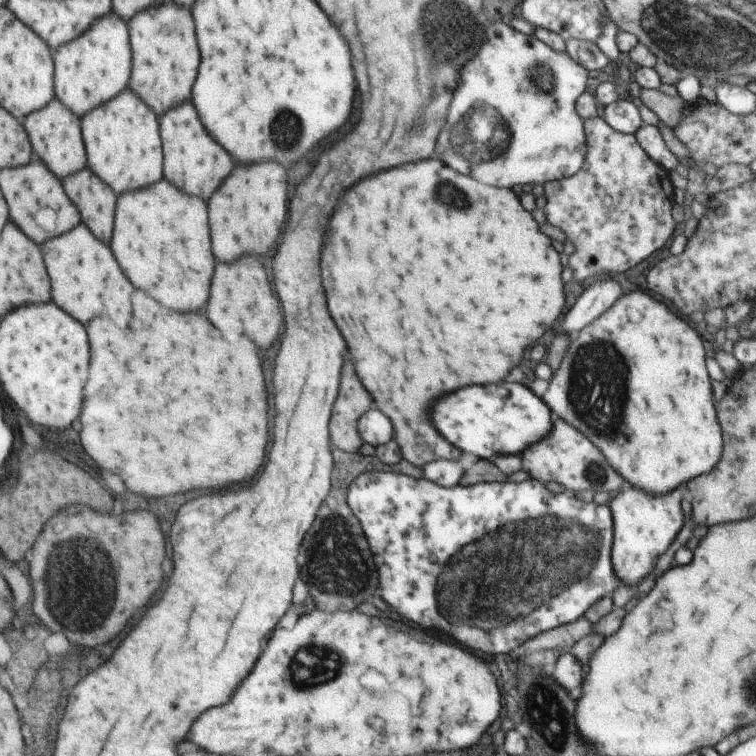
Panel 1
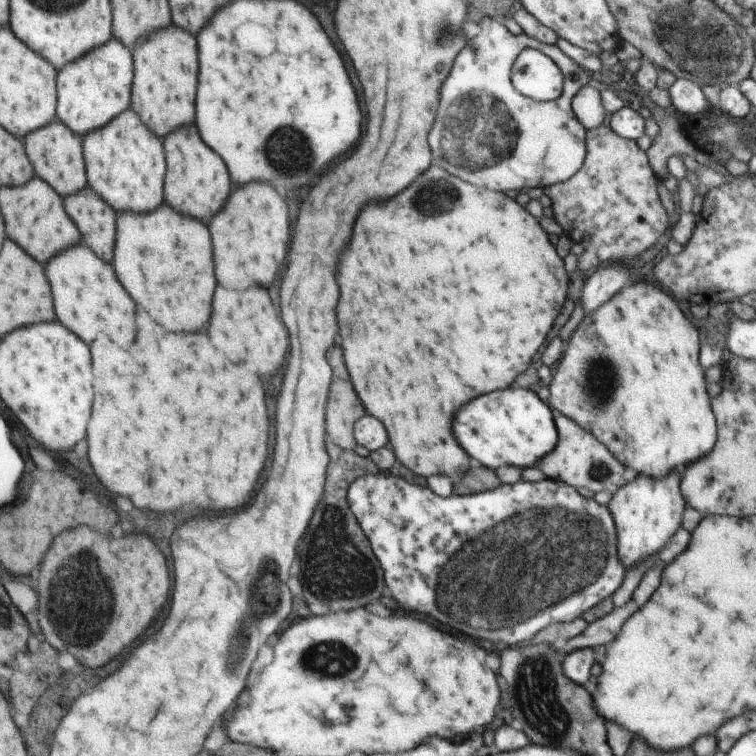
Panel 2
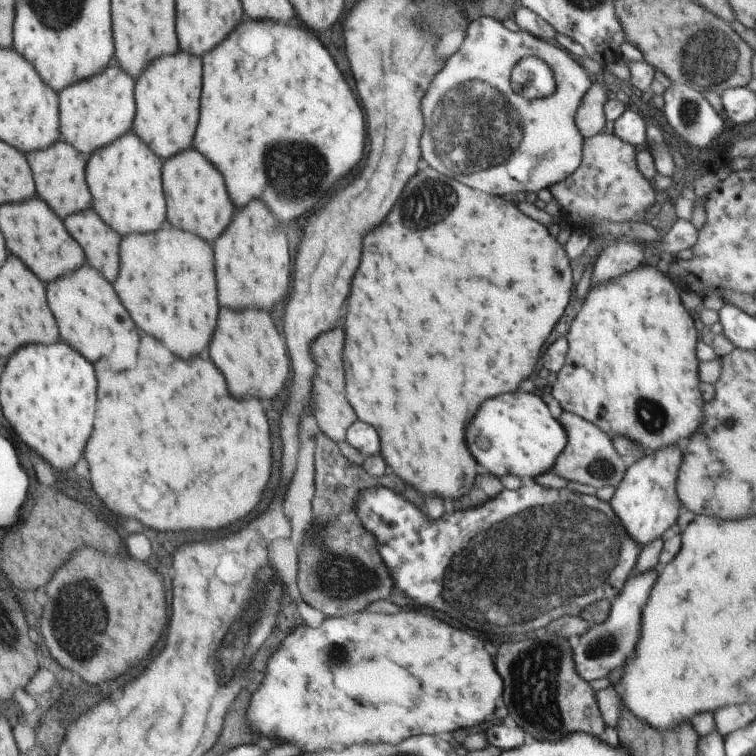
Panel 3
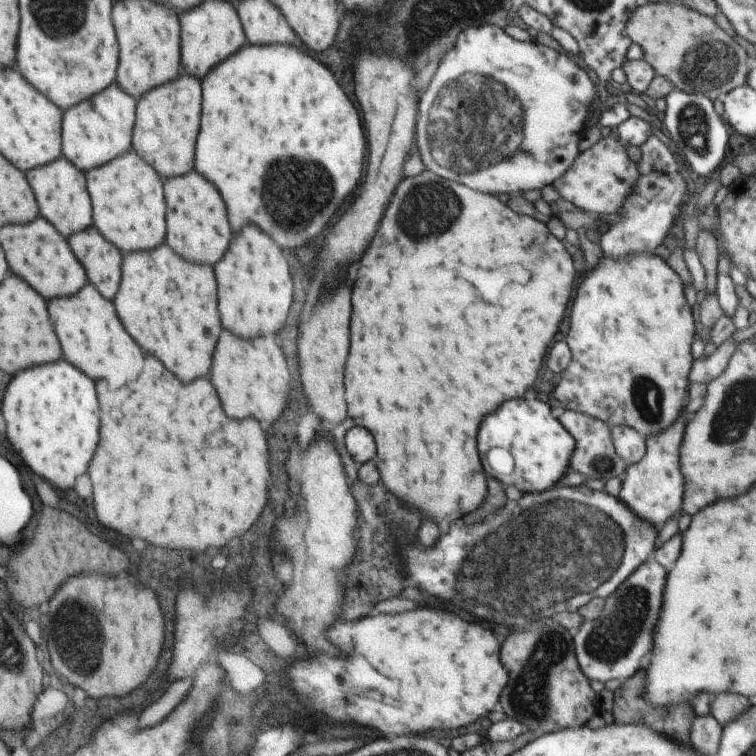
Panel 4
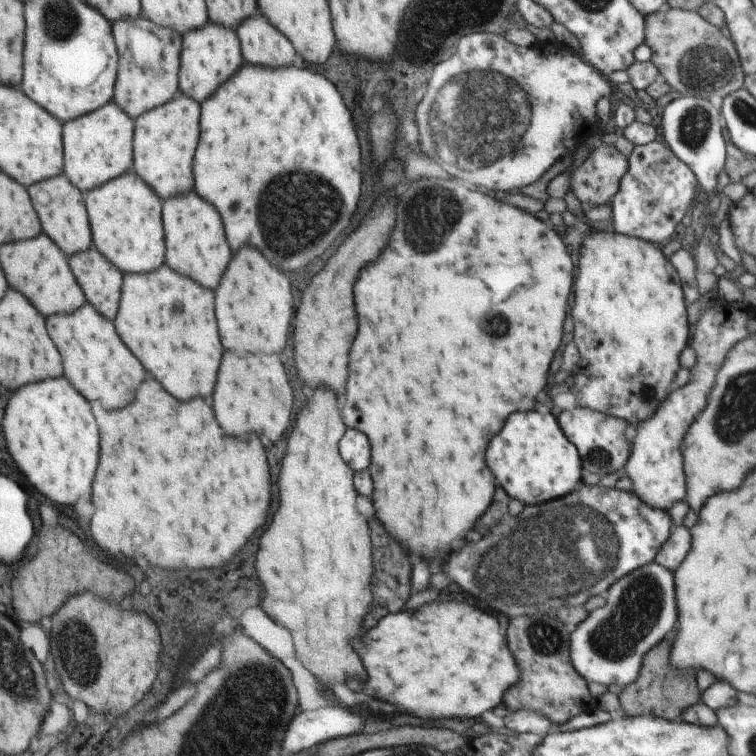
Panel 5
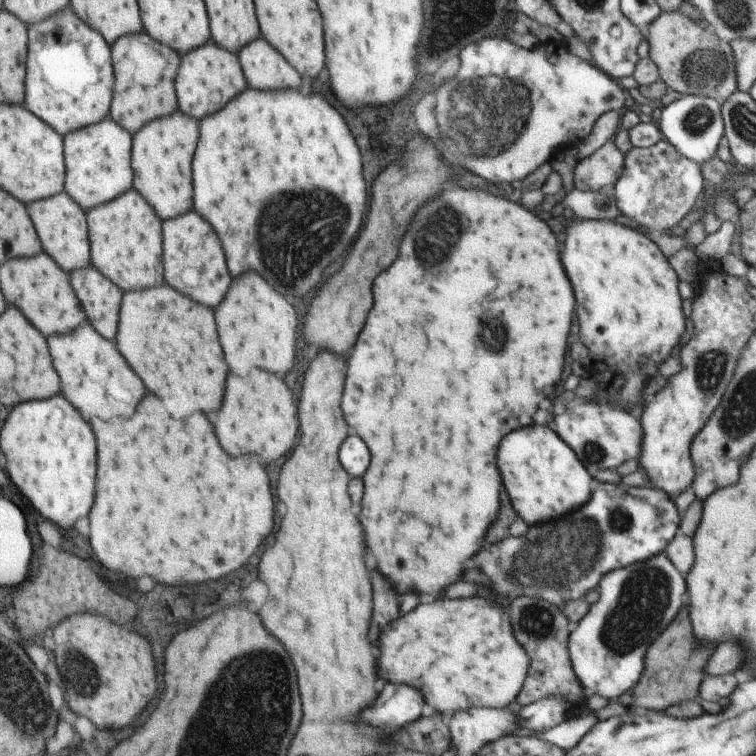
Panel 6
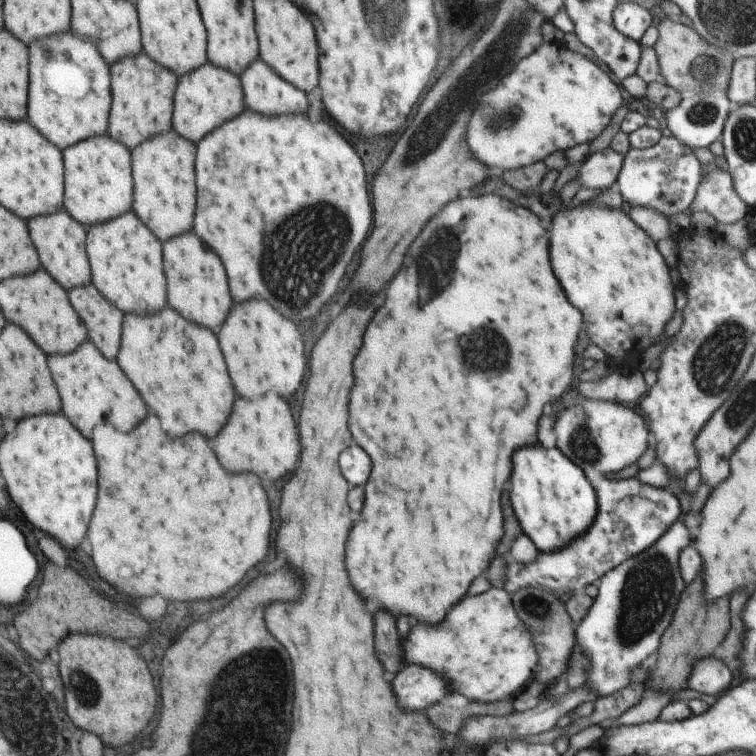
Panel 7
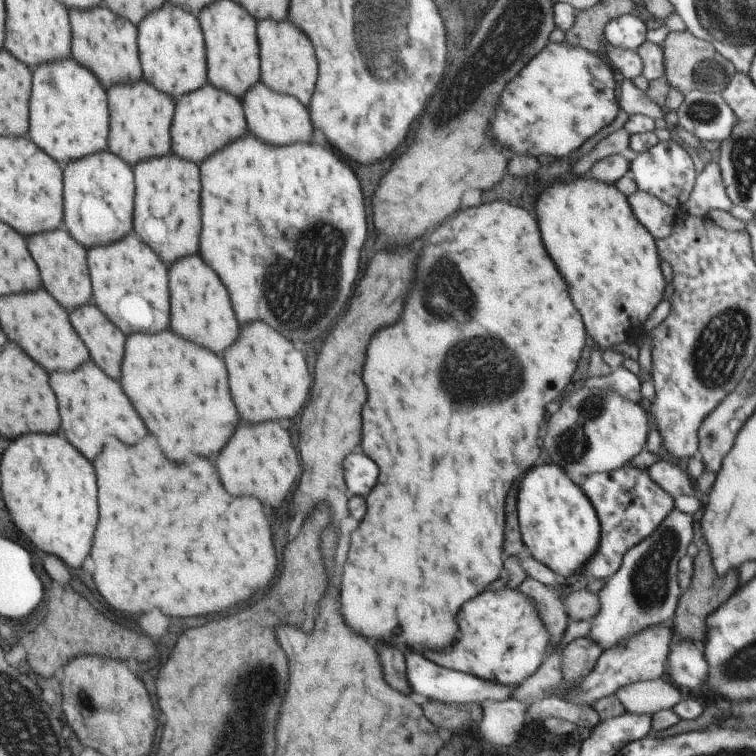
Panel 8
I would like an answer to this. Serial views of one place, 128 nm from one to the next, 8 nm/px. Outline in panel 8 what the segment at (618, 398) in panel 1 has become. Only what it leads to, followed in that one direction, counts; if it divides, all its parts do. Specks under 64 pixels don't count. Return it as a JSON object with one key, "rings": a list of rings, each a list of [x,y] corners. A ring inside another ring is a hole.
{"rings":[[[588,173],[574,176],[570,184],[552,184],[538,200],[536,214],[552,262],[558,266],[564,282],[570,286],[570,298],[582,314],[587,333],[596,345],[606,349],[612,342],[612,334],[618,334],[618,342],[638,340],[644,332],[644,322],[664,298],[666,282],[660,269],[661,258],[655,238],[640,224],[630,208],[627,196],[614,184],[598,182]]]}

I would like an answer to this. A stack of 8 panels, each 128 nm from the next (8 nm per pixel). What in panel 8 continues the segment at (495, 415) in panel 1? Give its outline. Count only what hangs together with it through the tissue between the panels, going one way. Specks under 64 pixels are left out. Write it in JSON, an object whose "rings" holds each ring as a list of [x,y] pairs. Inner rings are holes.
{"rings":[[[542,464],[524,474],[518,490],[518,520],[525,548],[560,578],[582,574],[582,568],[598,550],[600,523],[596,509],[558,464]]]}

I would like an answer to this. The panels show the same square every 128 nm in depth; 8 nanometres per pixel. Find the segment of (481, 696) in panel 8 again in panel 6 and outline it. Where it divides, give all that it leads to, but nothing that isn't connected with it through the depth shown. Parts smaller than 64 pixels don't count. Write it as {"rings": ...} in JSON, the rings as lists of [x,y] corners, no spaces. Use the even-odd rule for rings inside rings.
{"rings":[[[386,684],[380,696],[372,702],[372,706],[364,708],[358,714],[358,722],[368,724],[378,730],[386,728],[402,728],[404,724],[416,720],[422,712],[424,700],[418,690],[410,686]]]}

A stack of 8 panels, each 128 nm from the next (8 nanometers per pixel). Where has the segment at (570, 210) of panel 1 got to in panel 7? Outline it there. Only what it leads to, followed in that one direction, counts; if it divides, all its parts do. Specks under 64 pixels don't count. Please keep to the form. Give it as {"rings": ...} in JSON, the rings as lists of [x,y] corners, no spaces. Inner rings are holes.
{"rings":[[[610,147],[587,156],[577,176],[581,188],[602,190],[612,186],[617,181],[624,159]]]}

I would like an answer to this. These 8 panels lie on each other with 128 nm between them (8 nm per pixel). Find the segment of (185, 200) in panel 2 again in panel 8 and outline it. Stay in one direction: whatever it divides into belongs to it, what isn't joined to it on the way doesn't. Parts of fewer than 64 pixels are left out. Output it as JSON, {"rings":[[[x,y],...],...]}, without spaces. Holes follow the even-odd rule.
{"rings":[[[198,254],[182,258],[176,265],[169,266],[169,274],[172,294],[172,322],[169,329],[180,338],[198,342],[214,352],[226,350],[238,338],[238,322],[218,274]]]}

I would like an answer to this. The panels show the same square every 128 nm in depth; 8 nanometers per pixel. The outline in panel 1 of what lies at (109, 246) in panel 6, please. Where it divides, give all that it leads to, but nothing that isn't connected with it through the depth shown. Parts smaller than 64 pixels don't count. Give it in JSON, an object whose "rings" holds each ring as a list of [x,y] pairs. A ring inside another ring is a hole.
{"rings":[[[131,87],[122,90],[112,102],[86,114],[81,118],[81,126],[86,126],[88,168],[113,187],[118,196],[134,188],[152,186],[162,178],[163,146],[157,115]]]}

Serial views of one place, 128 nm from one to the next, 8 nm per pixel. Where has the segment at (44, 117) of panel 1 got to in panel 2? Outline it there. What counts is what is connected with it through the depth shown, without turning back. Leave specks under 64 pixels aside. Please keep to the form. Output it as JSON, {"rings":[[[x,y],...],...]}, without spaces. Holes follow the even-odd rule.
{"rings":[[[55,120],[44,129],[29,134],[24,140],[25,150],[28,152],[30,162],[34,162],[35,176],[45,180],[58,194],[80,194],[86,188],[86,169],[82,156],[82,139],[65,123]]]}

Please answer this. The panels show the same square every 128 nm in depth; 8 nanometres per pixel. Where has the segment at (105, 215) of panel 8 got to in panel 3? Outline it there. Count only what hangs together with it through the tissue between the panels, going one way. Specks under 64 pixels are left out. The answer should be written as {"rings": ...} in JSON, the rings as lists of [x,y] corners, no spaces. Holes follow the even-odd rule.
{"rings":[[[112,62],[105,73],[89,81],[76,82],[69,89],[62,90],[59,92],[61,138],[87,158],[112,145],[133,128],[132,120],[136,114],[134,91],[134,78],[130,78],[116,62]]]}

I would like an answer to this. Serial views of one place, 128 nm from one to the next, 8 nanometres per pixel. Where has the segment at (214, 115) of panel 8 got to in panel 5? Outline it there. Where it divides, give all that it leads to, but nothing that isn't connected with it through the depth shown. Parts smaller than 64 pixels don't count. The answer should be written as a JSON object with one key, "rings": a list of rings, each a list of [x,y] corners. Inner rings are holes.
{"rings":[[[206,22],[200,30],[184,34],[184,48],[181,49],[180,92],[198,98],[202,102],[206,96],[210,96],[228,76],[232,76],[240,66],[243,58],[241,53],[241,41],[237,31],[222,26],[221,23]]]}

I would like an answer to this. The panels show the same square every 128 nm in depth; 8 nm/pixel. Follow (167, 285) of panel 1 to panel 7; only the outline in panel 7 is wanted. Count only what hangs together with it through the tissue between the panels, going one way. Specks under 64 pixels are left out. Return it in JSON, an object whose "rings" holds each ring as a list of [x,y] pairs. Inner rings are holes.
{"rings":[[[167,304],[162,314],[152,316],[125,314],[121,346],[122,354],[118,354],[118,362],[122,362],[122,370],[126,370],[126,374],[130,374],[130,382],[134,382],[138,390],[142,390],[142,398],[146,398],[150,410],[162,418],[162,428],[170,436],[188,432],[216,436],[220,432],[232,410],[234,388],[226,372],[226,362],[220,352],[218,338],[210,328],[186,320]]]}

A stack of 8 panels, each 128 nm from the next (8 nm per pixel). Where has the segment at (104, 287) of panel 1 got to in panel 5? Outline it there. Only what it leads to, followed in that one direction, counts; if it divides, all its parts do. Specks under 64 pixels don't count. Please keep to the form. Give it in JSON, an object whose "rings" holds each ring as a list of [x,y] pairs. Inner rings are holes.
{"rings":[[[87,303],[82,310],[74,310],[74,314],[58,314],[58,318],[48,318],[46,328],[50,340],[62,356],[64,376],[70,378],[78,390],[90,394],[94,400],[100,400],[108,410],[124,408],[134,400],[138,386],[146,378],[146,370],[120,340],[114,324],[105,315],[98,314],[98,310]]]}

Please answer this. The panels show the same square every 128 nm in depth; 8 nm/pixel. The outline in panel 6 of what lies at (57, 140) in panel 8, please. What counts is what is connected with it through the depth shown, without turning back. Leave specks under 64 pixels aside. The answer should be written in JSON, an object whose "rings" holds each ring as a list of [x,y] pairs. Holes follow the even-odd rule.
{"rings":[[[70,8],[28,27],[28,74],[25,104],[62,138],[109,117],[116,93],[113,49],[101,31],[88,26]]]}

